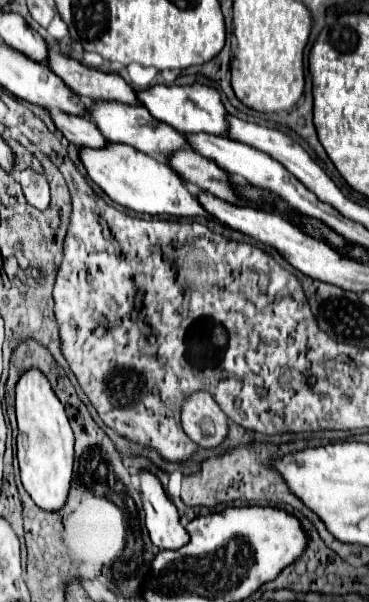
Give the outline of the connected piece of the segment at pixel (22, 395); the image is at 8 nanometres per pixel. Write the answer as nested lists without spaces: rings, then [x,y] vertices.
[[[30,367],[28,371],[24,371],[16,385],[16,417],[22,485],[42,511],[58,511],[60,507],[64,507],[72,485],[74,433],[60,399],[48,383],[48,377],[38,367]]]

